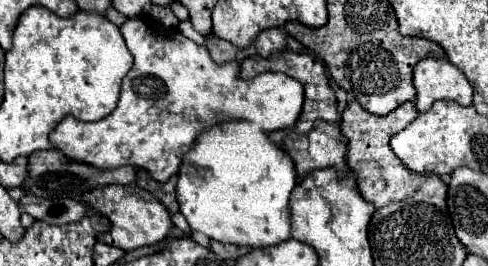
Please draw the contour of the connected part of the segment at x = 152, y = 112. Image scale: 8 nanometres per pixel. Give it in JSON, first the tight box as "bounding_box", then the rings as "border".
{"bounding_box":[52,18,304,182],"border":[[[130,18],[122,28],[122,36],[130,54],[134,56],[134,66],[122,80],[118,106],[98,122],[80,122],[72,116],[66,116],[52,132],[52,144],[62,150],[68,158],[78,162],[88,162],[96,168],[118,168],[118,166],[138,166],[152,174],[154,180],[166,182],[170,176],[178,174],[184,156],[190,152],[194,142],[200,138],[204,130],[210,130],[218,124],[232,120],[246,120],[256,124],[264,132],[288,130],[296,124],[302,104],[304,104],[304,88],[298,80],[292,80],[286,74],[278,72],[262,72],[250,80],[240,78],[240,64],[216,64],[210,58],[206,46],[198,46],[188,40],[178,30],[162,30],[152,26],[156,22],[148,18]]]}

